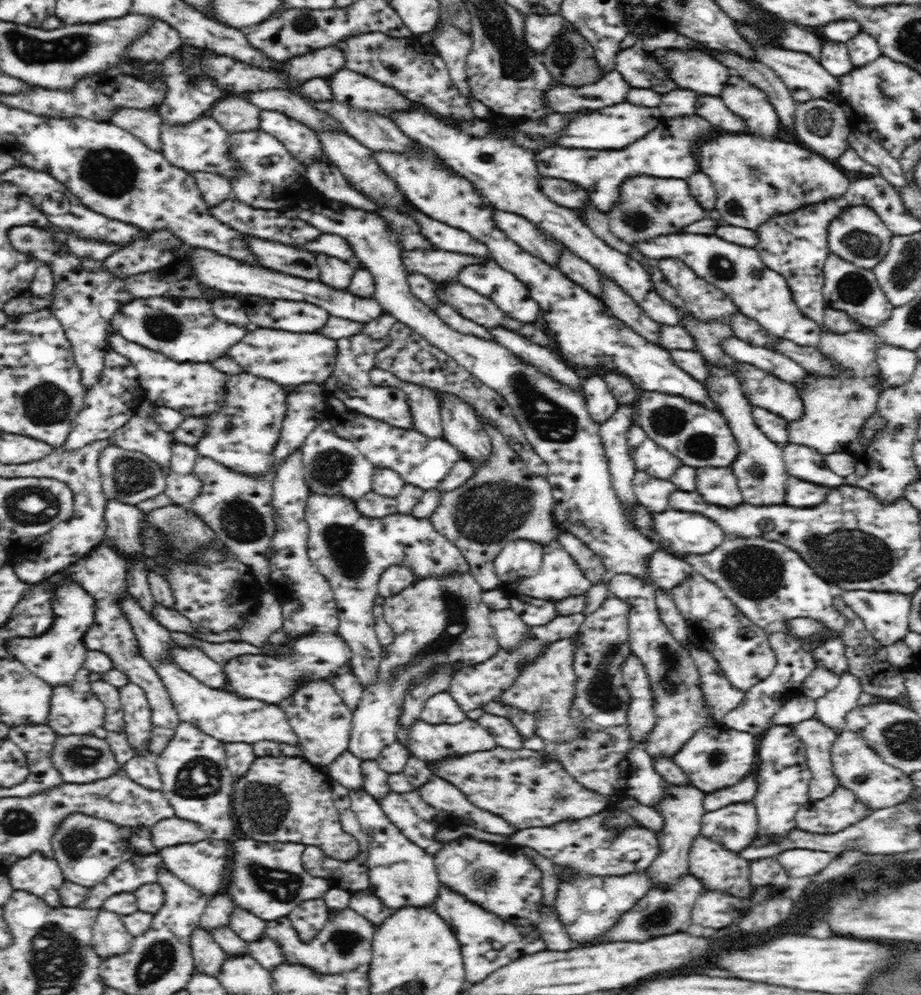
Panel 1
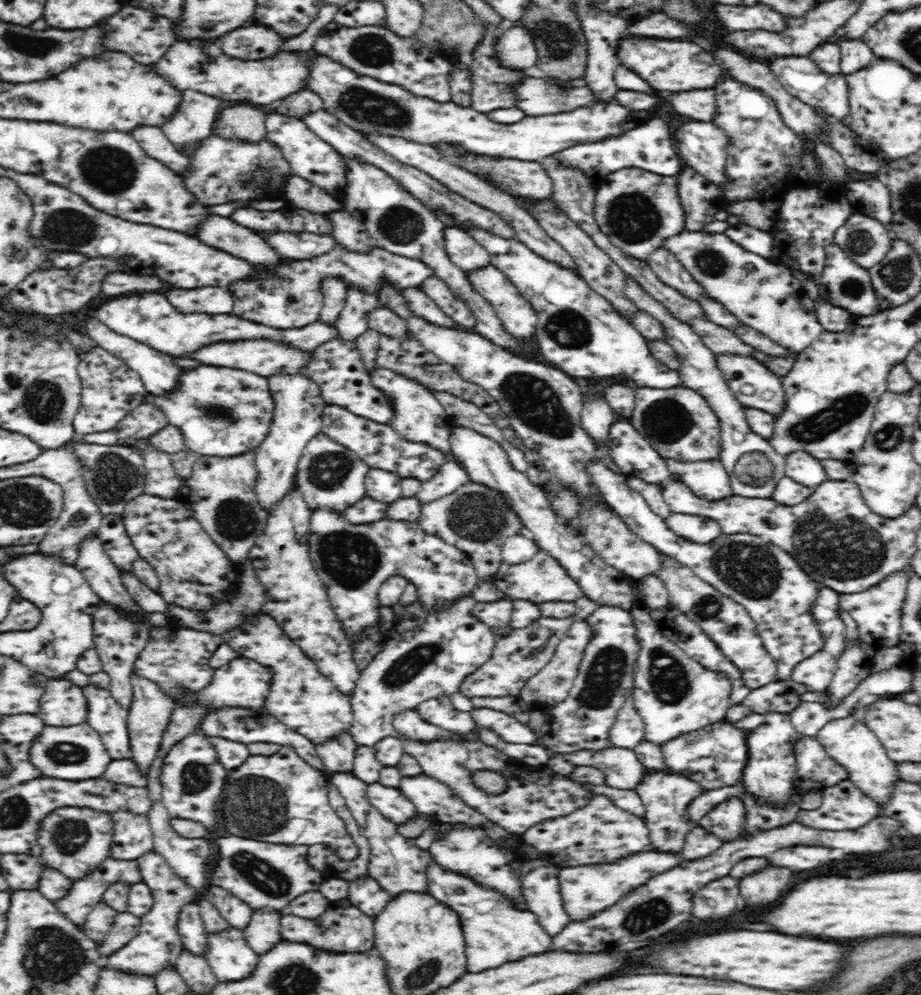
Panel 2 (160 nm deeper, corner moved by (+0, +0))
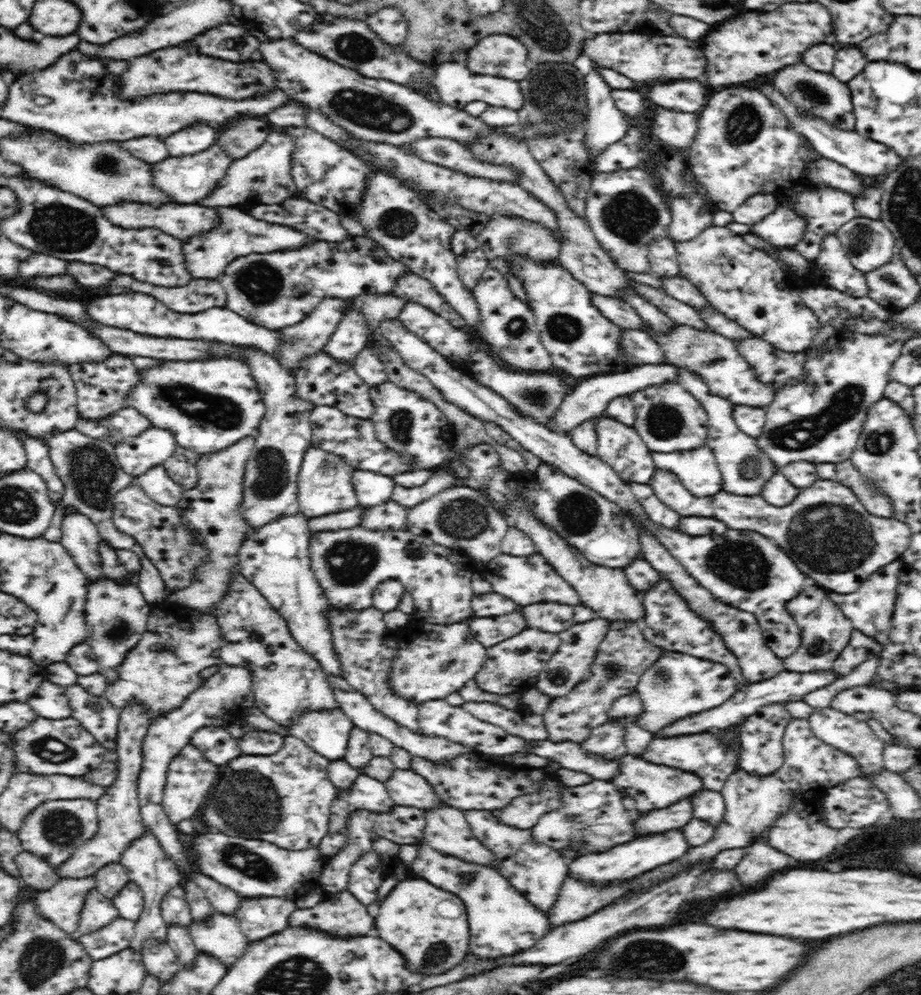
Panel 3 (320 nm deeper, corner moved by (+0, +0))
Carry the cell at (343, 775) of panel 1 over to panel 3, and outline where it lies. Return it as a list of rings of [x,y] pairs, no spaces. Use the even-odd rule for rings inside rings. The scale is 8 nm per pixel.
[[[336,707],[327,711],[304,711],[286,728],[290,736],[303,740],[314,752],[333,761],[344,759],[349,732],[354,725],[343,710]]]

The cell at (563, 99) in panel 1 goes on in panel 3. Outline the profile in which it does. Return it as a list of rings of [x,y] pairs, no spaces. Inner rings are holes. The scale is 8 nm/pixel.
[[[448,62],[437,65],[434,72],[434,88],[442,103],[456,109],[464,109],[470,102],[475,102],[474,100],[481,100],[488,106],[510,108],[516,111],[524,106],[524,93],[522,93],[520,82],[494,76],[474,75],[468,71],[466,62]]]

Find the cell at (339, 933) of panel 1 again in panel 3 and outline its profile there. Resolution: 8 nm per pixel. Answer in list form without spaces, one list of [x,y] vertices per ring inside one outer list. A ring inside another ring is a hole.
[[[349,890],[327,894],[313,907],[295,910],[288,925],[322,928],[336,936],[366,936],[374,928],[374,918]]]

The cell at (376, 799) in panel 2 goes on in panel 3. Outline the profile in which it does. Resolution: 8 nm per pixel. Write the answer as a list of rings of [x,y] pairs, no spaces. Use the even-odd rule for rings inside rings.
[[[360,773],[345,791],[337,792],[337,796],[356,809],[366,809],[372,812],[386,812],[397,804],[390,799],[382,781]]]

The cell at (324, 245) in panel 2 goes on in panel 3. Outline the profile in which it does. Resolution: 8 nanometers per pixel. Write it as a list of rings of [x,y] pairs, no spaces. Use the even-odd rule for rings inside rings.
[[[219,207],[217,210],[218,226],[182,240],[182,252],[186,258],[186,268],[194,276],[194,279],[212,279],[220,276],[226,266],[239,256],[246,256],[252,252],[266,254],[266,252],[276,252],[276,250],[286,250],[286,248],[298,248],[298,246],[310,242],[310,238],[306,238],[302,232],[296,232],[288,226],[256,220],[238,208],[241,207]]]

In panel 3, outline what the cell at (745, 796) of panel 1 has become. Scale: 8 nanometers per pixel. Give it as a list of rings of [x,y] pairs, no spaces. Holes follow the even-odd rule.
[[[679,800],[670,808],[640,814],[633,820],[633,829],[636,830],[636,834],[663,833],[672,829],[682,829],[693,818],[694,811],[690,802]]]

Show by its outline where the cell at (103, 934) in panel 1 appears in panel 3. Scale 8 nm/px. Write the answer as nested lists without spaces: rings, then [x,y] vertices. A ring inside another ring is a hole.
[[[91,888],[85,896],[78,928],[74,932],[74,938],[90,934],[107,924],[110,924],[115,918],[119,917],[119,910],[113,905],[112,899],[104,896]]]

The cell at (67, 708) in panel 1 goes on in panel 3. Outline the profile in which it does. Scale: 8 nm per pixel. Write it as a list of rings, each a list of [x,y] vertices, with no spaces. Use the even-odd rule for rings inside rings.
[[[42,681],[27,703],[37,714],[47,719],[65,719],[72,717],[72,708],[65,695],[65,688],[58,684]]]

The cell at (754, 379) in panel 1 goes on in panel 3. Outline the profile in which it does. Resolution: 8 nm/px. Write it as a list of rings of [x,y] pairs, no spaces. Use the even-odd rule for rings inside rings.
[[[644,321],[643,331],[659,344],[668,364],[677,368],[687,368],[690,372],[699,374],[699,377],[709,386],[712,394],[721,396],[734,405],[748,405],[763,409],[774,400],[776,390],[757,379],[755,368],[752,368],[746,359],[740,356],[732,339],[714,331],[698,331],[696,328],[677,323],[664,335],[664,333],[654,331]]]

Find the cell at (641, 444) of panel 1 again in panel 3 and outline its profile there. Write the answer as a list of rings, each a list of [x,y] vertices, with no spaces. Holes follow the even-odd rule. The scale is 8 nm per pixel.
[[[602,415],[602,418],[595,422],[595,431],[597,434],[597,456],[602,462],[609,464],[622,480],[629,483],[636,482],[648,484],[653,477],[657,467],[654,464],[651,450],[644,444],[637,430]]]

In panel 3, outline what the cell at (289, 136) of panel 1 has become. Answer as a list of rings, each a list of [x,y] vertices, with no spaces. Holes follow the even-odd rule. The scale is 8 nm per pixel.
[[[306,126],[304,127],[288,127],[288,128],[275,128],[292,135],[294,139],[294,152],[292,152],[291,162],[291,176],[296,184],[297,191],[302,193],[304,198],[308,198],[310,202],[316,202],[334,211],[338,215],[348,216],[348,218],[358,219],[356,212],[360,210],[360,200],[367,188],[367,179],[370,172],[374,170],[370,169],[360,157],[352,154],[348,149],[345,149],[335,141],[322,136],[319,132],[312,130]]]

